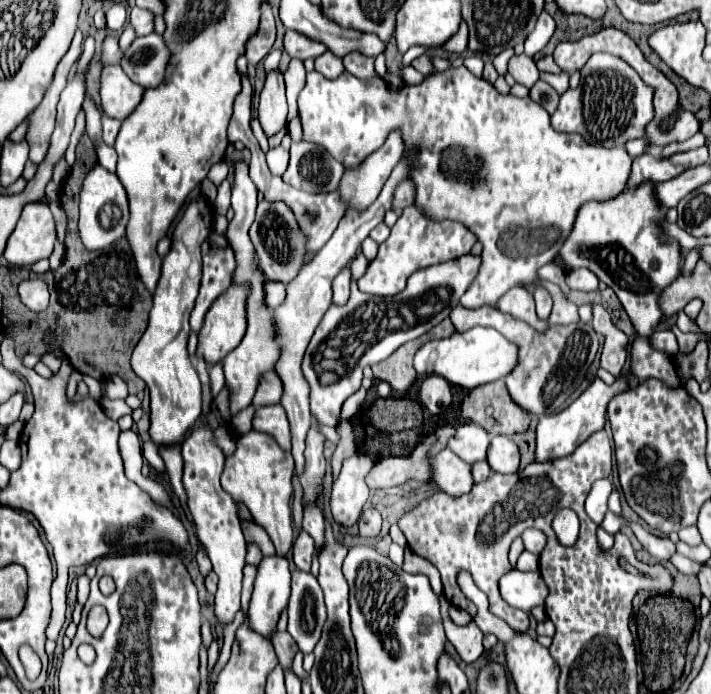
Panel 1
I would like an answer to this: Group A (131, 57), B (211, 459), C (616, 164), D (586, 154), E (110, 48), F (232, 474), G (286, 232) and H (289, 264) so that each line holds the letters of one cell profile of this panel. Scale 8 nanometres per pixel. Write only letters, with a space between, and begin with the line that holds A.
A
B
C D
E
F
G H

